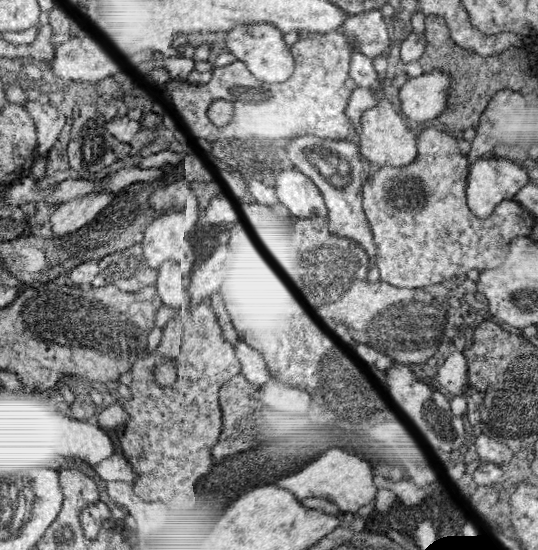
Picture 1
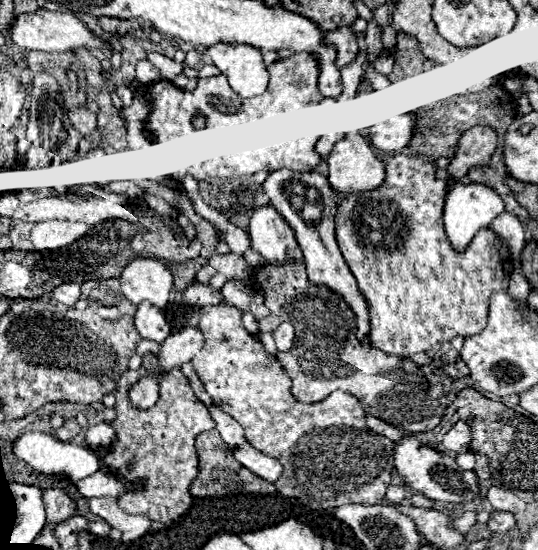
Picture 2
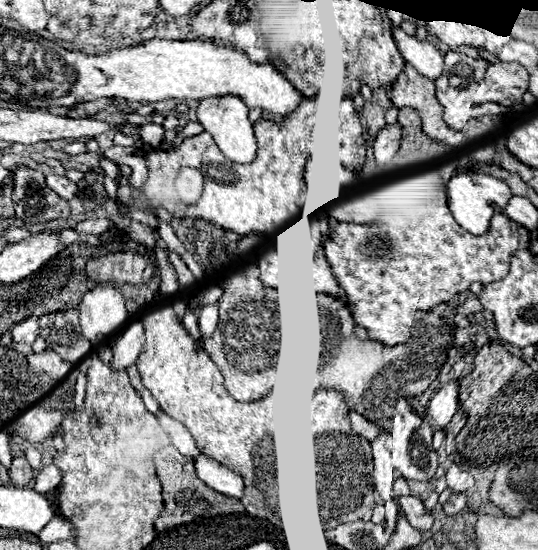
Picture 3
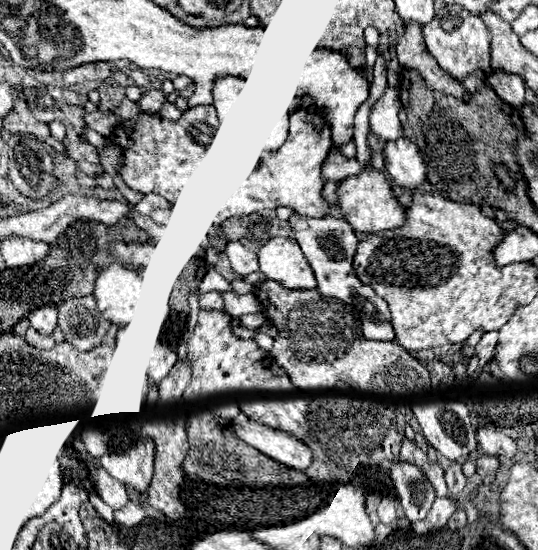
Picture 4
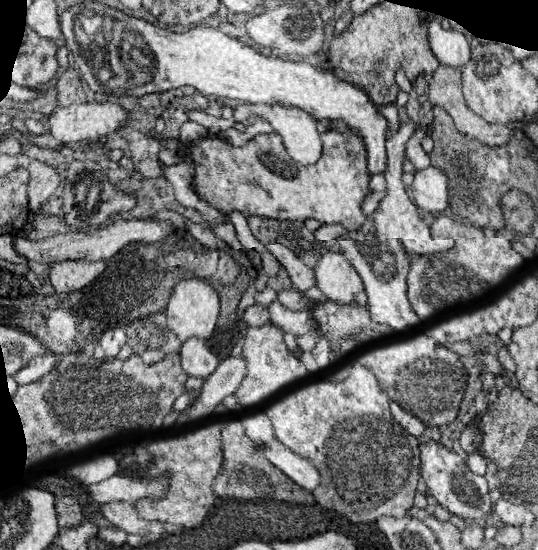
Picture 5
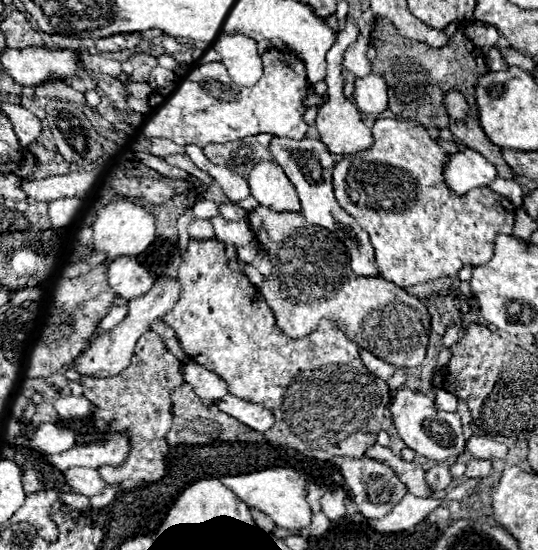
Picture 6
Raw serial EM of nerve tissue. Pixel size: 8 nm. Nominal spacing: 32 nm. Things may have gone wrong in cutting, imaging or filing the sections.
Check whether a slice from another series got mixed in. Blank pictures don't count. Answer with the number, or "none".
none

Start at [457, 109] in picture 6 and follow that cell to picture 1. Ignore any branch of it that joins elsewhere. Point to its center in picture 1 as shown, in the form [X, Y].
[502, 121]

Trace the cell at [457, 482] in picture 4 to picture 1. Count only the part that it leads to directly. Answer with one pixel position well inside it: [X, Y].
[456, 471]

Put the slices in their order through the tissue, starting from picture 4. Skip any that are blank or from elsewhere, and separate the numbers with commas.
4, 6, 5, 2, 1, 3

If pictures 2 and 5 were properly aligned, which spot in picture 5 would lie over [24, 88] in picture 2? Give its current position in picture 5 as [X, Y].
[61, 173]

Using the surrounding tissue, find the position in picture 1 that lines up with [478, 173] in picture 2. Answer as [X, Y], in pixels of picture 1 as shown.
[503, 147]

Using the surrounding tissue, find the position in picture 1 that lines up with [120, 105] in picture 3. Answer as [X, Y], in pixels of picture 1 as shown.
[154, 61]

